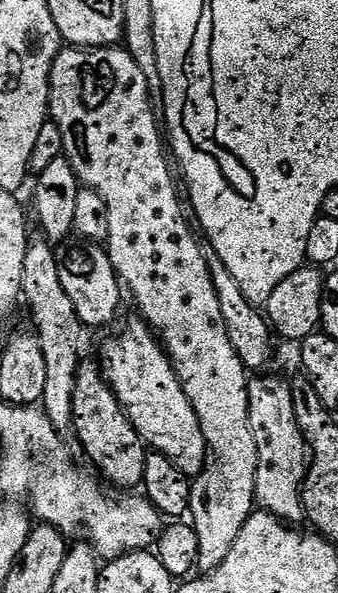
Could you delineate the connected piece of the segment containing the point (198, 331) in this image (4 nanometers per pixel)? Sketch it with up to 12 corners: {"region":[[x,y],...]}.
{"region":[[124,47],[61,48],[50,117],[210,460],[196,569],[256,505],[250,373]]}

